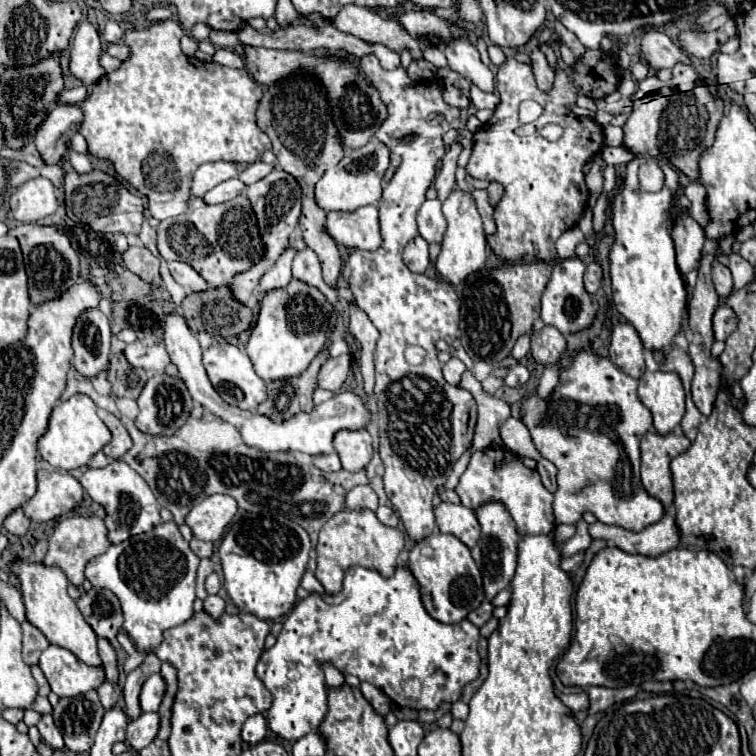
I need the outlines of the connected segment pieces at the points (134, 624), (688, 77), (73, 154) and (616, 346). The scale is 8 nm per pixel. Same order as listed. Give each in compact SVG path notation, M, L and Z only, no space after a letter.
M173 521L161 523L149 533L111 545L103 555L87 563L85 577L93 587L105 587L119 597L125 623L123 631L139 653L151 653L163 641L163 631L185 623L193 615L199 557L189 549Z
M677 63L673 67L673 77L667 85L675 91L691 91L693 87L697 87L697 81L699 81L699 73L695 71L693 65Z
M69 151L69 161L71 161L71 165L73 165L73 169L77 171L77 173L91 173L91 161L89 161L89 157L87 155L81 155L81 153L77 153L77 151Z
M619 323L613 329L609 359L633 379L639 379L645 373L643 343L629 323Z

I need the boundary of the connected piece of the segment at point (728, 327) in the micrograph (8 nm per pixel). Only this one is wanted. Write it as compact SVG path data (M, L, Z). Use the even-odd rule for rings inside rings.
M719 305L715 315L713 315L713 335L717 341L725 341L737 327L735 313L729 307Z

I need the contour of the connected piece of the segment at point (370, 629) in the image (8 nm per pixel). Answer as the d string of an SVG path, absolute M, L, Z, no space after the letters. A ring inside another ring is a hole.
M407 565L397 567L393 577L381 577L375 569L367 567L349 567L339 593L311 593L309 597L301 599L285 617L277 643L261 653L255 673L273 695L273 703L267 711L269 727L283 739L291 741L319 729L327 715L327 685L321 669L323 663L331 663L343 675L351 671L351 675L357 675L361 681L375 685L397 707L421 711L437 709L441 701L455 703L461 699L463 687L479 677L479 639L479 629L471 621L463 619L461 623L447 625L433 619L425 611L419 583Z

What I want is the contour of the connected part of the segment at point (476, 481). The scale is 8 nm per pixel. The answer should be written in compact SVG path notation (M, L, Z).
M491 447L475 451L471 455L469 467L461 475L455 491L461 497L461 503L471 509L479 507L479 503L501 499L511 511L511 517L515 519L521 535L523 531L527 531L527 535L545 535L547 531L551 531L551 527L555 527L555 517L551 507L553 495L543 487L539 473L531 471L529 467L523 467L521 463L507 463L507 467L495 467L495 451L491 451Z

